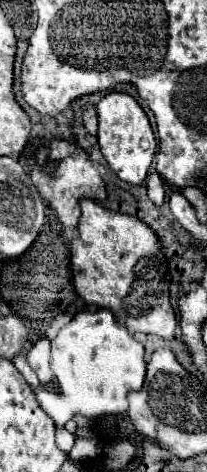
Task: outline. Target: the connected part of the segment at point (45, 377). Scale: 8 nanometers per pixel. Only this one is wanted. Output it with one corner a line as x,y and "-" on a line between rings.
46,338
32,344
32,348
26,354
26,360
28,360
30,368
38,374
42,384
48,384
54,380
54,374
50,370
50,342

